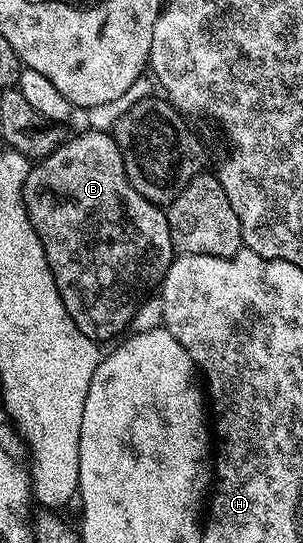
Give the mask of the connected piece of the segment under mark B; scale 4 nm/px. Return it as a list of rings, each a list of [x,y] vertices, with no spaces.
[[[98,129],[67,136],[59,149],[31,164],[22,198],[28,219],[44,247],[56,291],[60,291],[60,299],[76,327],[99,343],[121,338],[131,328],[138,306],[161,286],[176,254],[165,212],[132,187],[113,136]]]

